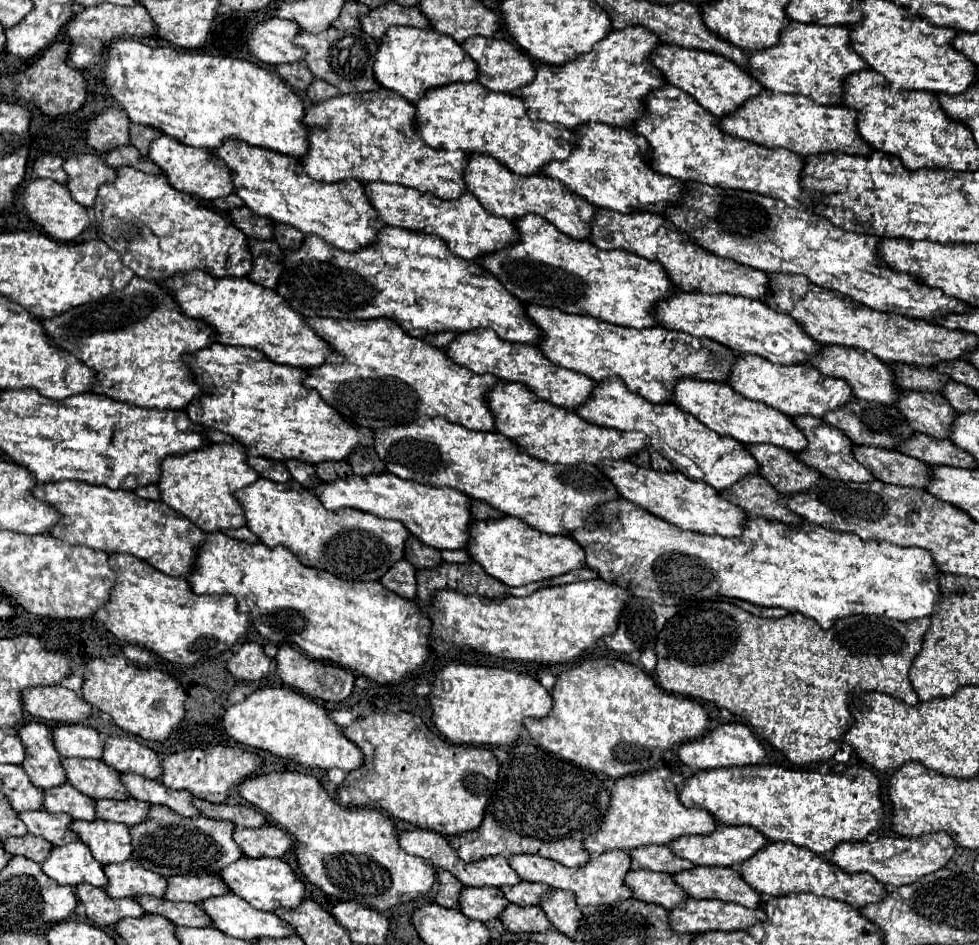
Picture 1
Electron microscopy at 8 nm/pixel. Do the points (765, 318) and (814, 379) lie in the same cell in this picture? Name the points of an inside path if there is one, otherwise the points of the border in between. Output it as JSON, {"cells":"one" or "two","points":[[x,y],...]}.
{"cells":"two","points":[[740,353],[760,355],[762,356],[762,358],[770,360],[770,362],[783,365],[796,365],[810,362]]}

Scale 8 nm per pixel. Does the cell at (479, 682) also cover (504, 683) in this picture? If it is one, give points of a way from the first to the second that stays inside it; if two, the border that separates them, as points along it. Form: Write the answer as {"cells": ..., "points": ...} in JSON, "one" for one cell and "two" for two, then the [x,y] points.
{"cells":"one","points":[[492,678]]}

